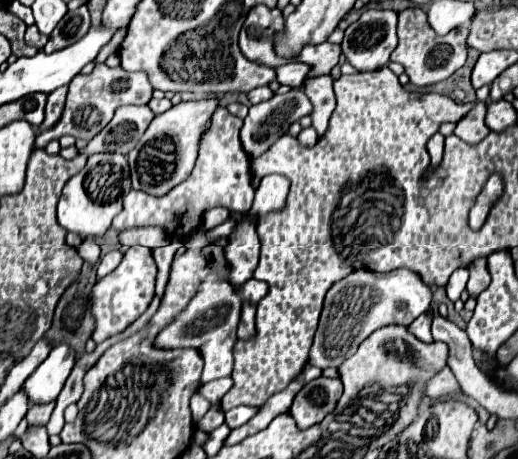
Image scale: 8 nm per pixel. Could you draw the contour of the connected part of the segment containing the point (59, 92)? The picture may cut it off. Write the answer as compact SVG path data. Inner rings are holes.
M60 87L56 91L52 91L48 95L48 101L46 101L46 119L44 123L38 127L38 131L44 131L44 129L50 129L62 115L62 109L64 109L64 101L66 101L66 91L68 87Z

